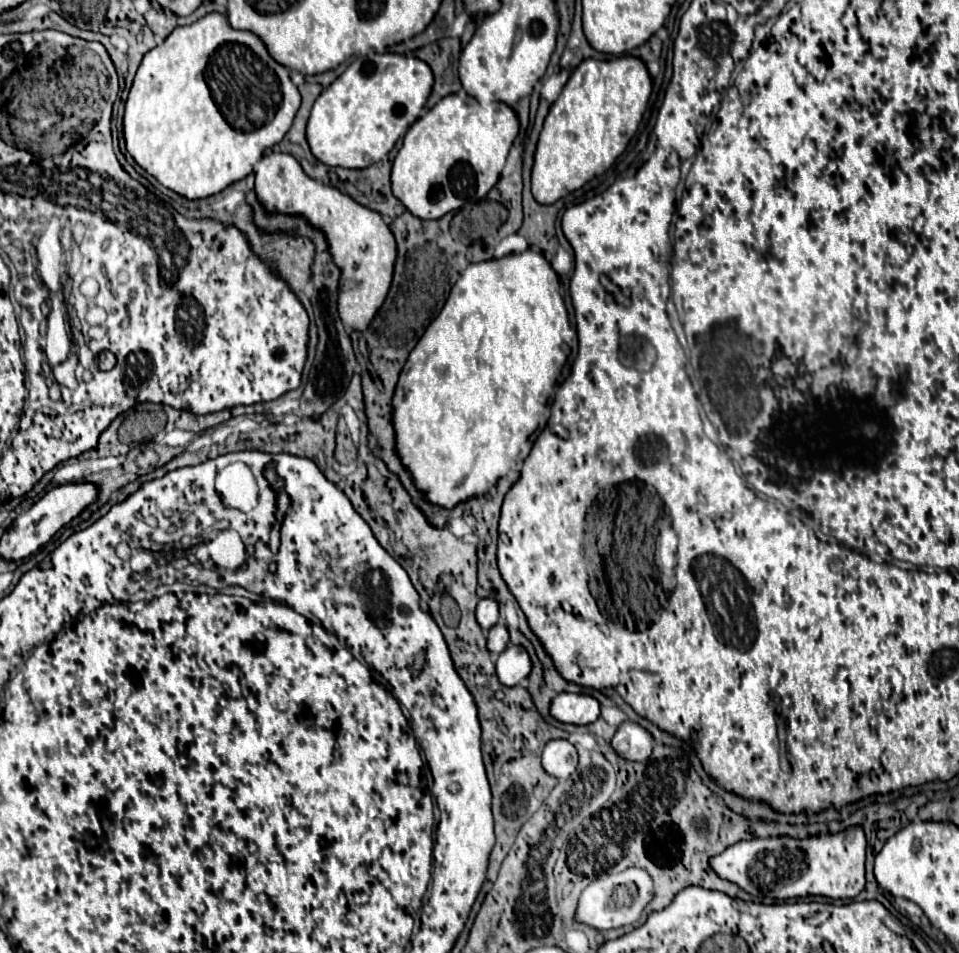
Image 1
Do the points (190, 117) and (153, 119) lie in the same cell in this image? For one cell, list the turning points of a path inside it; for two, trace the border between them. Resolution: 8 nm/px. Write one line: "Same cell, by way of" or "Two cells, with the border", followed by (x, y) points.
Same cell, by way of (170, 112)

